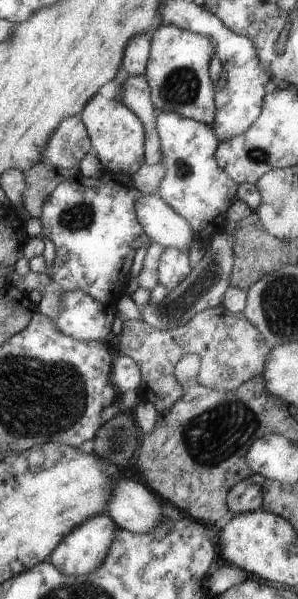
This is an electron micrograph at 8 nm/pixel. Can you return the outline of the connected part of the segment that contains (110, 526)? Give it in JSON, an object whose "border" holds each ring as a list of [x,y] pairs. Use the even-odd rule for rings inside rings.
{"border":[[[106,513],[94,515],[93,518],[86,519],[70,534],[67,534],[47,561],[68,576],[86,576],[103,563],[103,560],[109,554],[110,547],[114,543],[118,529],[119,527],[114,522],[114,519],[111,519]]]}

